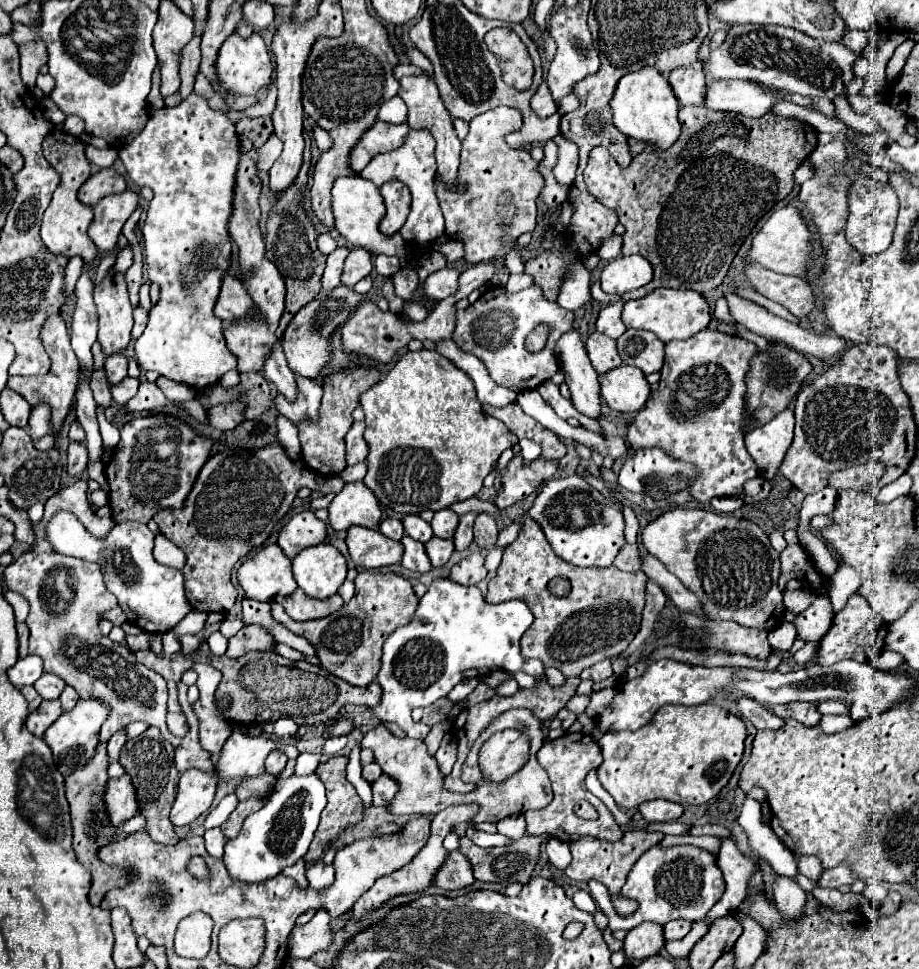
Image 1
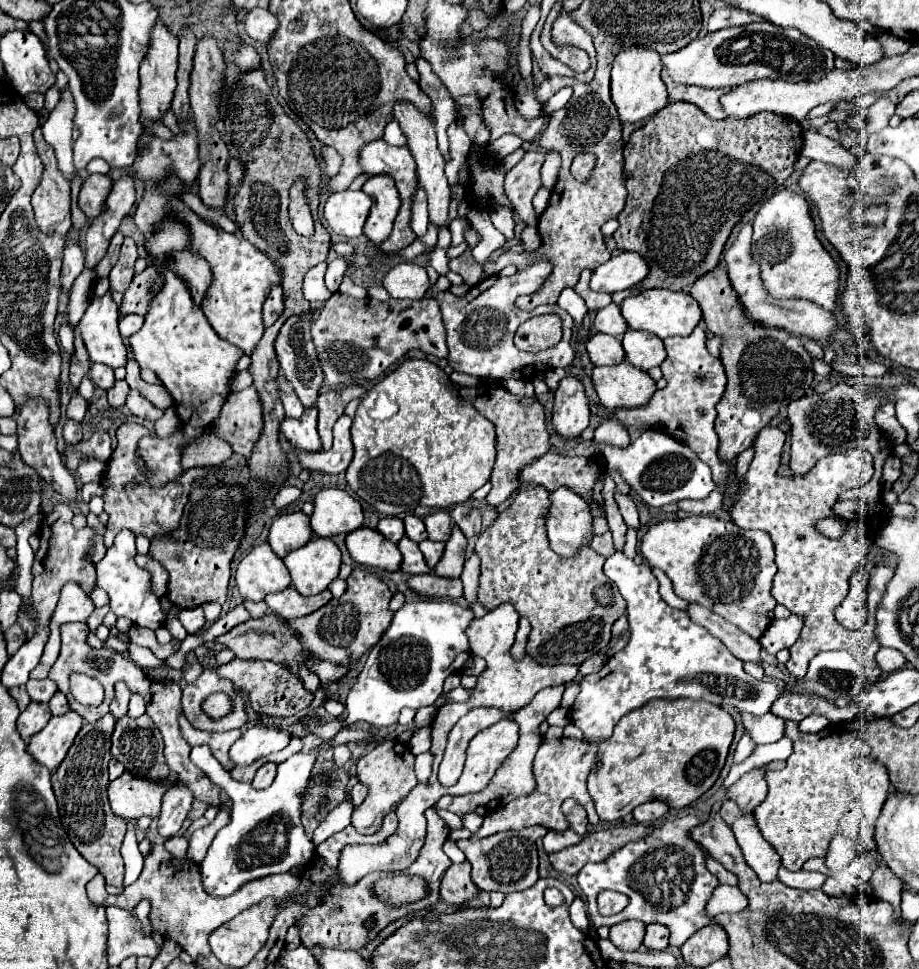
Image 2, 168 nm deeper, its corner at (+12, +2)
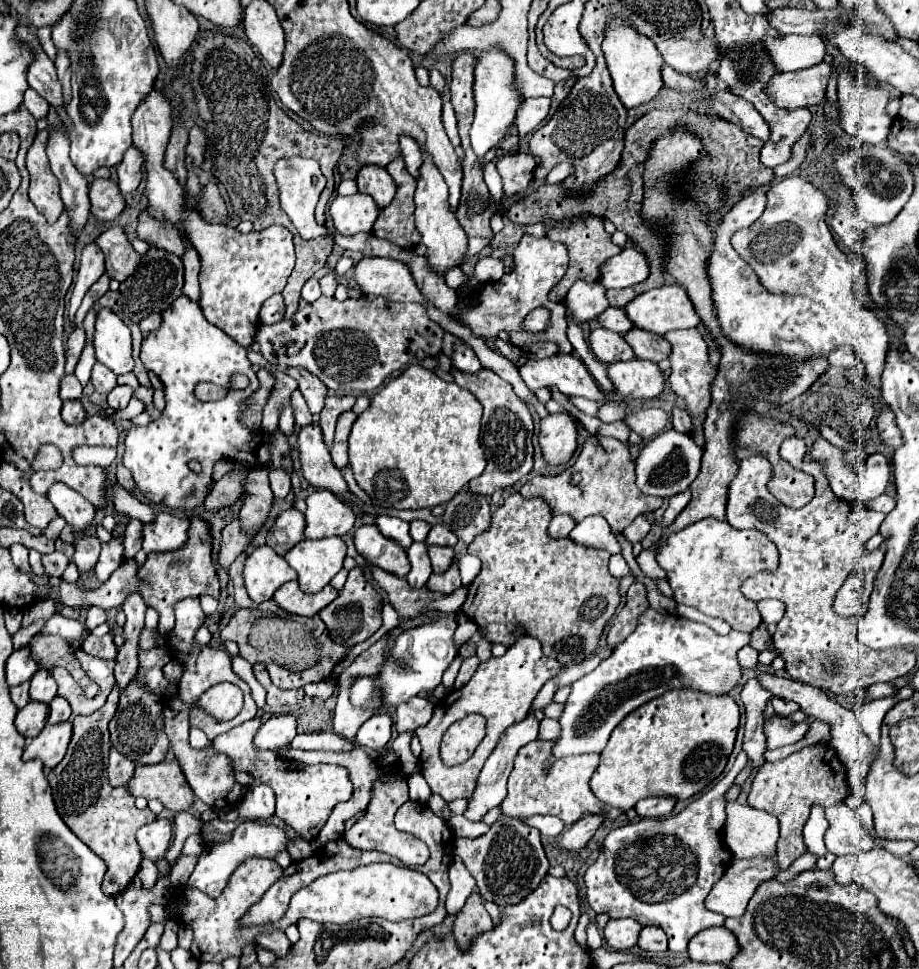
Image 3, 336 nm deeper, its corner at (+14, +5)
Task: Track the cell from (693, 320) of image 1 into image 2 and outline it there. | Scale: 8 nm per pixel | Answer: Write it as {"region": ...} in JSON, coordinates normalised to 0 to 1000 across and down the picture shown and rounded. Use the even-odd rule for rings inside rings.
{"region":[[[700,299],[693,305],[684,305],[676,312],[676,324],[682,330],[684,338],[689,341],[704,341],[717,349],[728,347],[748,347],[763,330],[763,318],[748,301],[732,301],[732,299]]]}

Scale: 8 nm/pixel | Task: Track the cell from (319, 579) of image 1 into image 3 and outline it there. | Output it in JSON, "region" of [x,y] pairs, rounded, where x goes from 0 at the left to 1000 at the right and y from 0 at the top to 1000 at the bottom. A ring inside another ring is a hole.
{"region":[[[371,554],[330,556],[310,571],[310,579],[323,589],[328,610],[345,612],[371,589],[375,569]]]}

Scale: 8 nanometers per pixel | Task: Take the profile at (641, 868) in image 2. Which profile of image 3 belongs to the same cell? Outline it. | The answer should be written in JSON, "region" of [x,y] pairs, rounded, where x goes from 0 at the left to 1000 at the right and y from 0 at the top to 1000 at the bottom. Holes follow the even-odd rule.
{"region":[[[806,775],[798,794],[739,841],[697,845],[667,856],[658,864],[650,889],[634,903],[641,936],[647,942],[661,942],[665,948],[687,946],[697,955],[719,957],[728,967],[728,981],[732,983],[745,981],[750,969],[761,961],[787,955],[789,946],[771,940],[765,930],[795,891],[795,880],[785,866],[789,818],[811,789],[813,777]]]}

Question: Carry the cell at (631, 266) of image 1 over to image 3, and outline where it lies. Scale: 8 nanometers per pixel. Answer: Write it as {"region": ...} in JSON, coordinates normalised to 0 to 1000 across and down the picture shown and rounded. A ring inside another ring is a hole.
{"region":[[[680,255],[676,261],[667,263],[654,273],[652,290],[661,298],[689,296],[706,286],[706,271],[702,263],[691,255]]]}

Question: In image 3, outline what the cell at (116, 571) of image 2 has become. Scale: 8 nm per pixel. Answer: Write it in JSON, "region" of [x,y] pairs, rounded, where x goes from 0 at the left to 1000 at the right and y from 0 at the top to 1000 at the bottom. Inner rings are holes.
{"region":[[[145,536],[145,538],[138,542],[138,546],[136,546],[136,560],[134,560],[136,571],[134,571],[134,573],[136,573],[138,577],[140,577],[140,575],[147,575],[147,571],[153,567],[153,560],[156,560],[153,544],[156,544],[156,540],[149,538],[149,536]]]}

